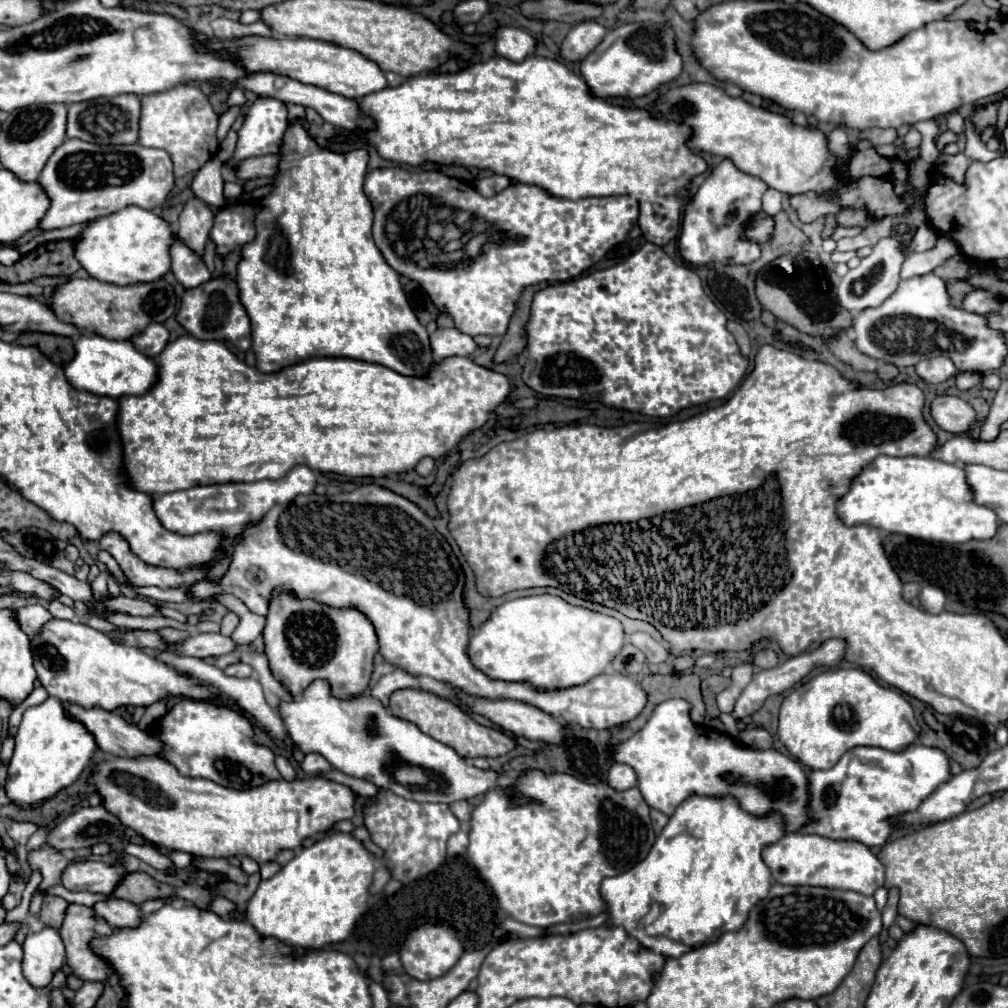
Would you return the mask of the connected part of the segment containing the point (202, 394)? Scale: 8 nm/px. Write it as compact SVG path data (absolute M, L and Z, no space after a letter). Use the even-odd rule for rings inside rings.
M180 336L178 340L170 342L164 352L158 356L160 362L160 382L148 390L144 396L124 396L120 398L120 434L124 438L124 460L128 466L128 478L132 478L132 486L140 492L162 496L176 490L188 490L194 486L206 486L206 484L230 484L230 482L258 482L258 480L278 480L284 478L290 468L296 464L304 464L316 472L334 472L350 478L378 478L392 474L406 474L416 468L416 464L430 456L434 460L448 456L458 442L468 438L474 430L482 428L490 414L496 412L496 408L506 400L510 394L510 382L504 374L488 370L484 366L478 366L470 358L444 358L442 362L434 364L426 376L402 376L386 366L370 364L364 360L354 358L308 358L304 362L286 366L278 372L264 374L258 368L248 366L242 362L236 354L232 354L224 342L220 340L198 340L194 336Z

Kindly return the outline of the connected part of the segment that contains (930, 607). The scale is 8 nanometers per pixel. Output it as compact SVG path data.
M924 586L920 592L920 604L930 614L940 614L946 604L946 594L938 586Z

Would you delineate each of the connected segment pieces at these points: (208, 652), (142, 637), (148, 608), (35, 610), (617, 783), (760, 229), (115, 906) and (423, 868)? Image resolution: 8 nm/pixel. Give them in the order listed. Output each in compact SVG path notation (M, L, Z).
M194 634L180 646L176 646L178 654L196 656L196 658L216 658L222 654L228 654L236 650L238 646L232 642L232 638L222 634Z
M136 630L134 634L136 634L136 638L138 638L138 646L140 646L140 648L168 648L168 646L164 644L164 640L162 640L156 632Z
M118 596L118 598L110 598L106 602L108 610L116 610L116 612L124 612L130 616L152 616L158 612L156 604L150 604L146 600L134 600L134 598L126 598L126 596Z
M34 604L34 606L26 606L26 608L16 610L16 620L20 622L22 630L28 636L38 636L42 632L42 626L52 620L52 614L44 606Z
M614 764L608 772L606 784L614 790L628 790L636 786L636 772L626 764Z
M758 212L756 216L752 216L752 222L748 224L746 236L752 238L754 242L762 244L762 242L770 240L770 236L772 236L772 226L774 226L774 224L772 224L772 218L770 218L768 214L764 214L764 212Z
M112 898L108 902L98 902L98 904L94 904L94 910L112 928L136 928L142 922L140 908L128 900Z
M382 790L376 804L364 810L364 816L366 828L372 834L372 842L378 844L386 854L384 866L392 870L394 880L400 880L404 884L414 882L436 870L446 858L448 838L460 828L456 816L450 812L448 806L404 800L390 790Z

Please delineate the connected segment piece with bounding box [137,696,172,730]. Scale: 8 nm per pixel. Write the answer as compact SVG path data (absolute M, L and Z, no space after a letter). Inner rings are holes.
M168 696L149 706L139 723L139 729L145 730L147 726L159 720L167 713L167 703L172 697Z

